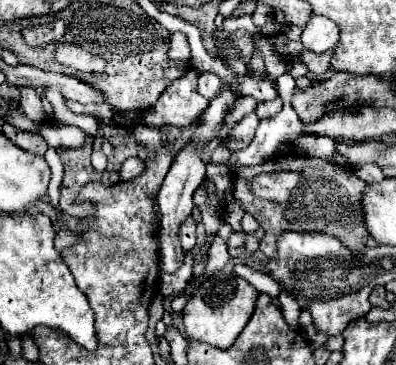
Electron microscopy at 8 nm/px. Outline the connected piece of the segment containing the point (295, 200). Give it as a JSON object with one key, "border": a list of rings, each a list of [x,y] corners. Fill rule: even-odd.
{"border":[[[282,156],[272,158],[260,166],[248,166],[240,168],[234,178],[234,196],[240,200],[244,210],[252,214],[260,226],[266,230],[266,236],[260,244],[260,250],[266,258],[276,256],[276,240],[282,236],[282,232],[324,232],[328,236],[338,238],[348,250],[362,252],[366,248],[368,230],[364,224],[364,210],[362,210],[362,194],[368,184],[360,180],[350,166],[338,166],[330,164],[320,158],[308,158],[308,156]],[[264,170],[300,170],[302,178],[298,186],[292,190],[290,200],[282,206],[272,200],[262,200],[250,190],[250,180],[254,180]]]}

